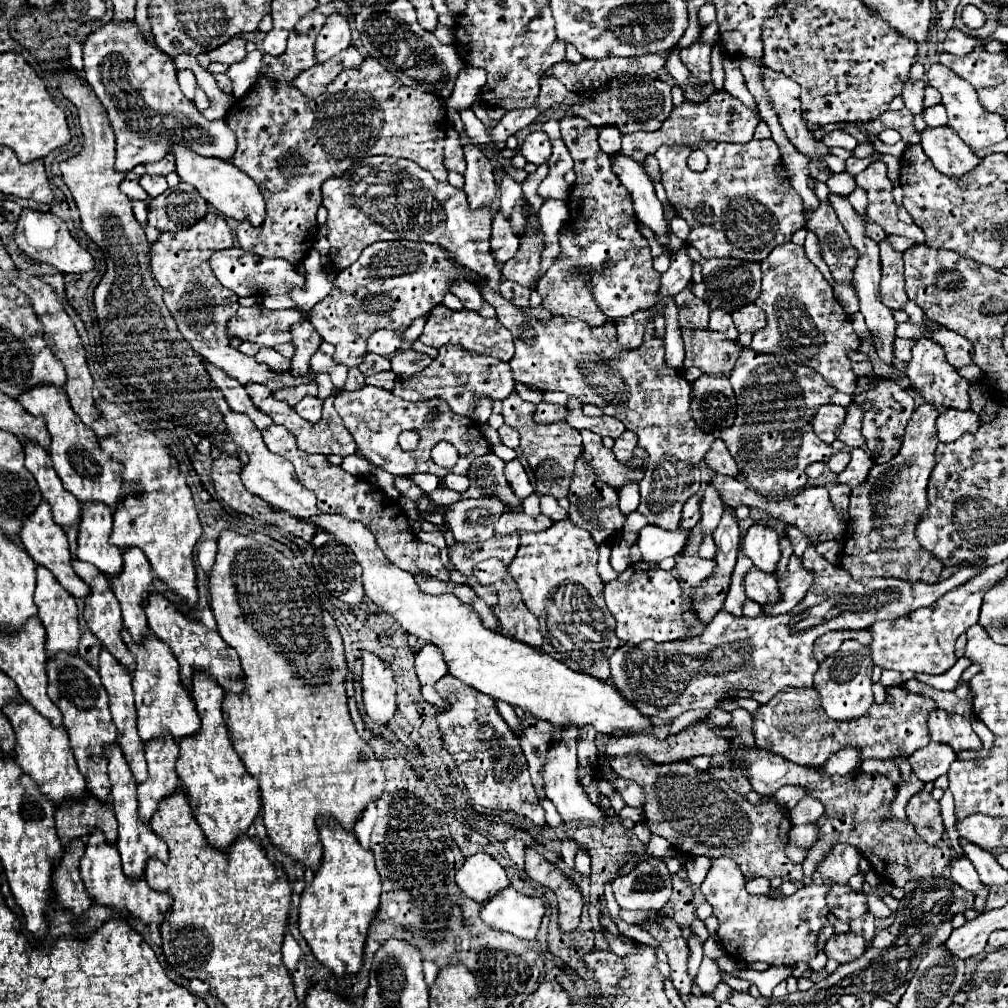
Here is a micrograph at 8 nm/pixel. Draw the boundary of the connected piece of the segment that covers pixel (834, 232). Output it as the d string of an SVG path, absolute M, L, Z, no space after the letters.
M821 202L819 208L807 216L807 228L819 236L821 254L829 264L833 278L841 284L851 286L859 252L851 246L851 240L829 202Z

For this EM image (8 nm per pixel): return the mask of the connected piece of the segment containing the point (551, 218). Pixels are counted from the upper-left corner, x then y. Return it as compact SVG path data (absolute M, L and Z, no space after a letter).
M547 200L539 210L541 228L545 230L545 236L547 236L547 246L543 252L543 270L545 272L553 264L553 260L559 252L557 250L557 230L563 228L563 224L567 222L567 216L569 216L569 210L567 210L565 200Z

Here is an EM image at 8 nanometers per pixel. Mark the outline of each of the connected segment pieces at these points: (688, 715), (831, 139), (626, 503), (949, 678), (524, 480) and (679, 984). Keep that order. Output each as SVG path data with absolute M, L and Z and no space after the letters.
M689 709L685 711L678 718L673 720L669 730L669 735L678 734L683 728L699 721L708 714L709 711L707 711L707 709Z
M835 130L835 132L829 132L829 134L823 136L823 144L829 146L829 148L831 146L841 146L841 148L853 152L855 146L857 146L857 140L849 132L845 132L845 130Z
M629 484L629 486L623 486L619 490L619 508L623 514L629 514L633 510L637 510L639 506L639 488L637 484Z
M961 657L953 667L949 668L947 672L943 672L943 674L937 674L937 676L915 674L915 678L921 680L921 682L925 682L925 684L929 684L929 686L933 686L933 688L939 688L939 690L954 690L960 682L961 674L971 664L971 660Z
M511 460L507 462L507 468L505 468L505 476L509 480L509 484L513 486L513 492L519 496L519 498L527 498L531 496L535 490L533 490L533 484L523 468L523 464L519 460Z
M665 918L663 924L645 922L643 928L655 936L655 940L659 942L659 946L667 954L669 966L671 966L671 982L673 982L675 990L681 996L683 994L691 994L691 984L693 982L691 982L689 974L687 974L689 946L687 946L687 940L683 938L683 932L677 926L677 922L671 920L671 918Z

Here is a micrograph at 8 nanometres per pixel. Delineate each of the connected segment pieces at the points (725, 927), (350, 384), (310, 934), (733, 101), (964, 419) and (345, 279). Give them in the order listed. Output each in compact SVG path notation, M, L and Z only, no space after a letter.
M837 844L831 854L819 864L815 882L797 890L793 896L751 896L745 890L745 876L733 860L721 856L713 860L701 892L707 902L713 906L713 914L719 920L717 938L727 952L727 956L745 962L765 962L771 966L789 966L797 962L811 962L817 956L817 936L819 930L827 924L829 906L825 902L829 884L847 884L851 876L859 874L859 852L849 844Z
M358 367L349 368L344 389L362 388L365 386L365 378L365 375L358 369Z
M317 818L319 838L323 844L321 868L313 882L301 894L299 932L313 950L313 956L337 978L355 976L363 966L363 948L367 930L379 912L381 876L375 868L373 854L357 842L353 832L343 830L333 818Z
M725 90L713 92L705 102L693 102L683 100L683 104L675 106L669 114L669 118L663 122L663 126L655 132L633 132L623 134L623 148L621 152L635 158L637 162L643 162L647 154L653 154L663 144L699 144L699 142L731 142L731 144L745 144L753 138L753 132L761 118L745 108L737 98L729 96Z
M947 408L937 418L937 436L941 442L953 442L965 432L975 434L979 426L981 426L981 422L975 412Z
M409 240L377 242L365 248L355 264L337 274L333 290L313 306L309 322L325 342L335 346L333 360L337 364L359 366L367 352L365 342L371 332L379 328L395 332L409 328L415 318L427 316L433 306L443 302L443 296L449 292L449 284L455 278L485 284L485 278L461 268L455 260L449 260L447 252L437 248L437 244Z

